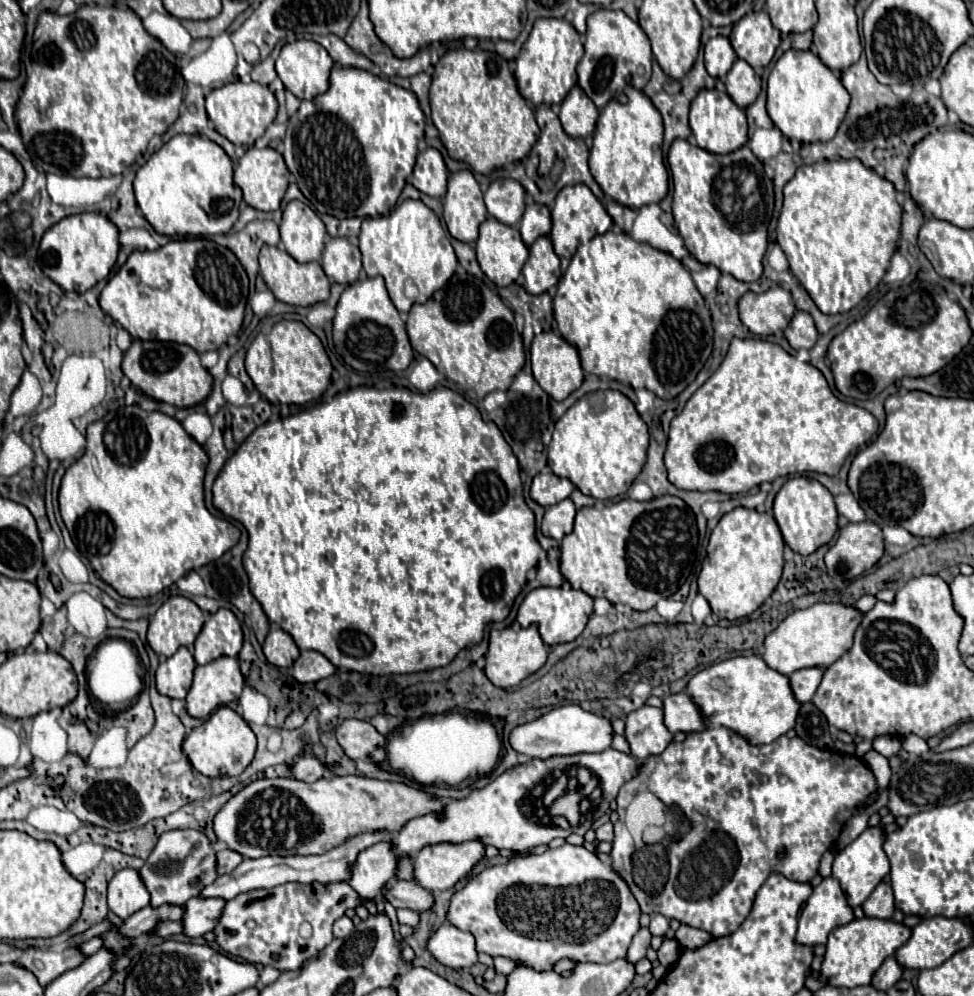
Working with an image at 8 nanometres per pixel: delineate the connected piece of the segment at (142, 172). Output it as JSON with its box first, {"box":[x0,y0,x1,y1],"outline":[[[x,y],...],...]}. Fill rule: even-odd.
{"box":[134,135,242,237],"outline":[[[176,135],[164,143],[162,149],[138,169],[134,193],[140,211],[154,231],[170,237],[208,237],[228,233],[238,219],[238,203],[242,201],[242,193],[232,181],[230,157],[220,145],[198,135]],[[220,199],[228,199],[224,207],[214,205]]]}

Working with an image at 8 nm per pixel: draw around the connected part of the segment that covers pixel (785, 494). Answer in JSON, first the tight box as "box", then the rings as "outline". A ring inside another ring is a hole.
{"box":[774,477,838,555],"outline":[[[794,477],[782,485],[774,499],[774,519],[782,531],[784,543],[800,555],[810,555],[822,545],[830,543],[834,533],[838,531],[838,513],[832,493],[824,485],[808,477]]]}

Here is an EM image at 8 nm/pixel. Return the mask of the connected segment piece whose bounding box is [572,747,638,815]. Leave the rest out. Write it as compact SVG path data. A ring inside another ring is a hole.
M606 749L602 753L580 753L572 755L572 765L582 765L588 767L600 781L602 789L602 803L598 805L598 815L602 815L610 801L616 799L618 789L636 773L638 765L634 757L620 753L616 749Z

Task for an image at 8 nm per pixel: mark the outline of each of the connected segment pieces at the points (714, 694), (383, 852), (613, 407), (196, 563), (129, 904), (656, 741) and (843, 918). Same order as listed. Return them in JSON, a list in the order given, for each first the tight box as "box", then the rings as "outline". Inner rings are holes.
[{"box":[688,655,800,745],"outline":[[[760,655],[726,659],[722,663],[716,663],[696,673],[688,683],[688,693],[692,695],[696,705],[702,709],[710,725],[722,725],[732,731],[738,731],[754,745],[771,743],[774,739],[786,735],[794,727],[798,709],[800,709],[800,703],[796,701],[790,689],[788,677],[778,671],[772,671]],[[716,677],[726,679],[728,683],[726,695],[712,689],[710,683]]]},{"box":[350,841,398,899],"outline":[[[380,841],[364,853],[358,855],[358,861],[352,869],[350,887],[366,899],[376,899],[382,895],[382,889],[394,873],[398,871],[398,855],[390,853],[390,841]]]},{"box":[548,391,648,501],"outline":[[[594,391],[578,399],[558,421],[548,445],[548,467],[558,477],[570,479],[584,495],[606,501],[618,495],[624,495],[632,481],[642,471],[648,451],[648,427],[640,419],[634,403],[620,391]]]},{"box":[58,405,238,597],"outline":[[[138,405],[118,407],[88,425],[86,451],[66,469],[58,505],[80,555],[88,557],[94,571],[122,597],[154,597],[188,571],[216,561],[238,543],[238,527],[214,517],[204,505],[204,459],[208,459],[208,455],[202,445],[198,445],[174,417],[160,411],[144,411]]]},{"box":[108,869,150,919],"outline":[[[136,869],[118,871],[108,885],[108,907],[120,919],[130,917],[138,909],[150,903],[150,893],[142,885],[142,877]]]},{"box":[626,705,674,759],"outline":[[[644,705],[632,711],[626,719],[626,741],[630,743],[632,755],[646,759],[648,755],[660,755],[674,735],[662,725],[662,709]]]},{"box":[796,877,852,945],"outline":[[[826,877],[818,887],[814,887],[814,893],[800,911],[796,941],[802,945],[826,943],[834,927],[846,925],[852,919],[852,907],[846,905],[846,895],[838,881],[834,877]]]}]

